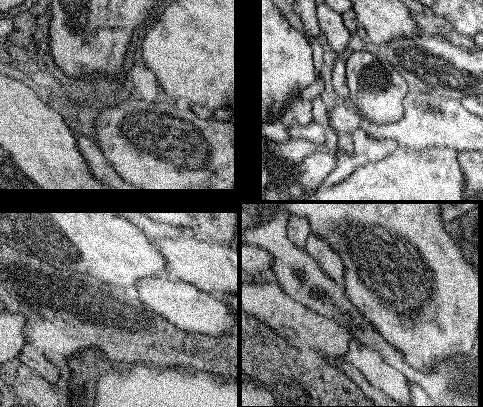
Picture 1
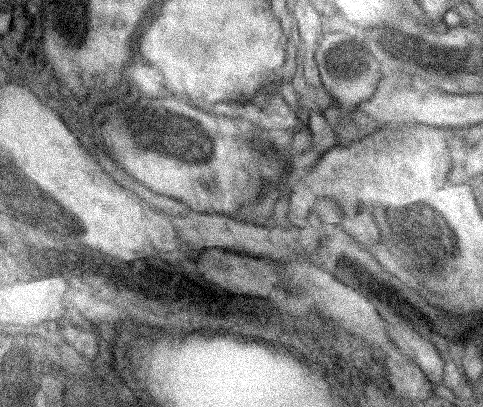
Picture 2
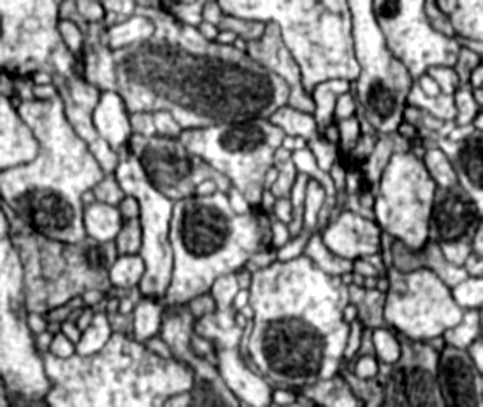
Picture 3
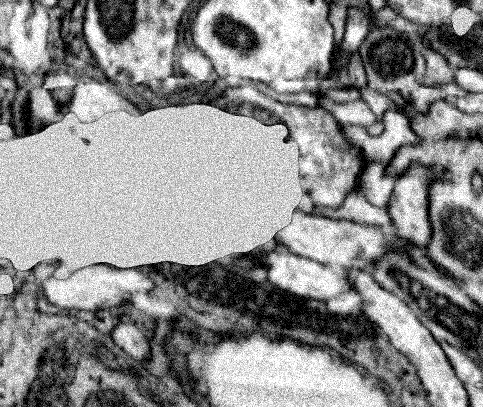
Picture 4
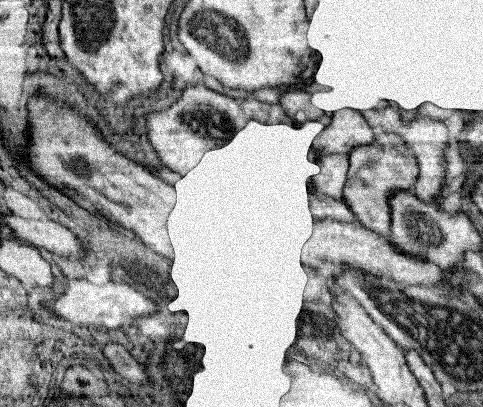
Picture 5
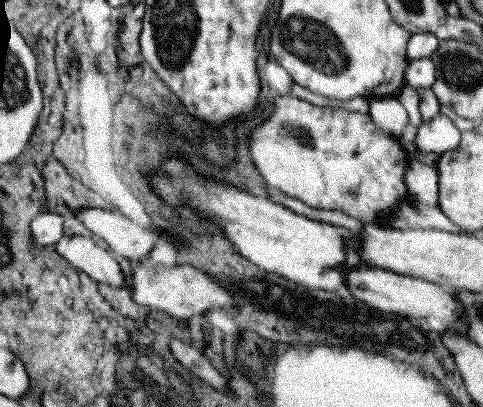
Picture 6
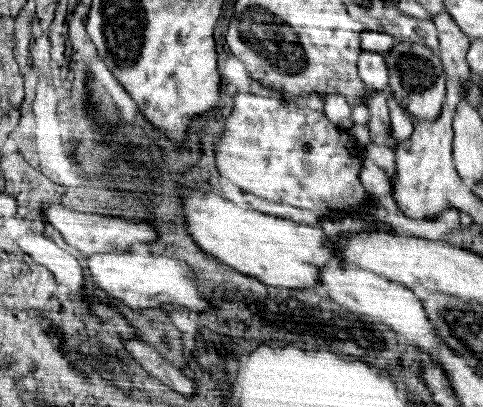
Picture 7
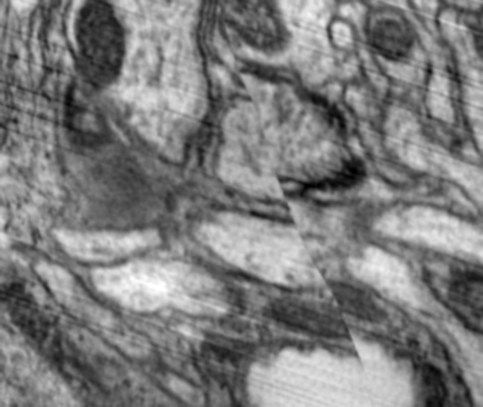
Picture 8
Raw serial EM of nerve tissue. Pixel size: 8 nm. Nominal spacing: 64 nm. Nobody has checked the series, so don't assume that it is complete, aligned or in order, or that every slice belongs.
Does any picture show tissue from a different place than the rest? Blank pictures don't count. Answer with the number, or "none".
3

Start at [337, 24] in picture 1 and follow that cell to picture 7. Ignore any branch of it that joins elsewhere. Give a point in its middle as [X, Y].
[379, 42]

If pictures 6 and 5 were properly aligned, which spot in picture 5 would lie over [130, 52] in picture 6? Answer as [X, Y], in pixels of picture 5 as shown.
[45, 41]

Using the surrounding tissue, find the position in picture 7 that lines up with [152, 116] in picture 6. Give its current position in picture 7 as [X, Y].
[101, 107]

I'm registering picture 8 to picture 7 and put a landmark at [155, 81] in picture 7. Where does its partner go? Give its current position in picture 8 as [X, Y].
[137, 88]

